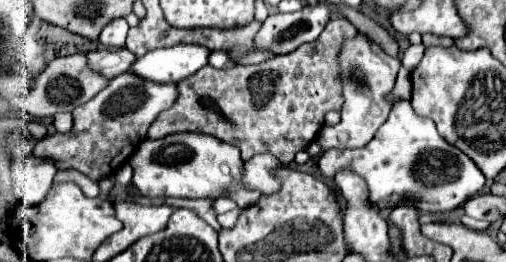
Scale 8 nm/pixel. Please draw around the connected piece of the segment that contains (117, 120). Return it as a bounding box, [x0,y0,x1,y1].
[34,72,176,180]

